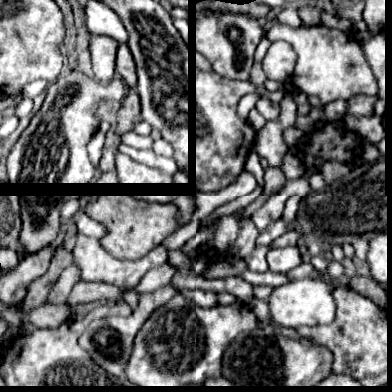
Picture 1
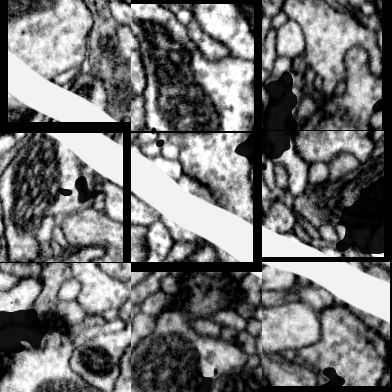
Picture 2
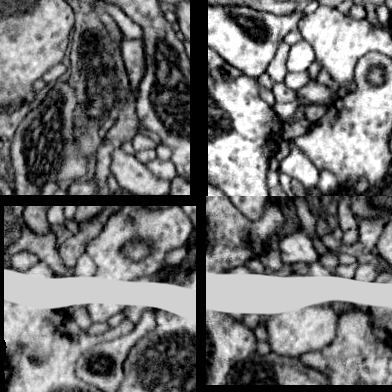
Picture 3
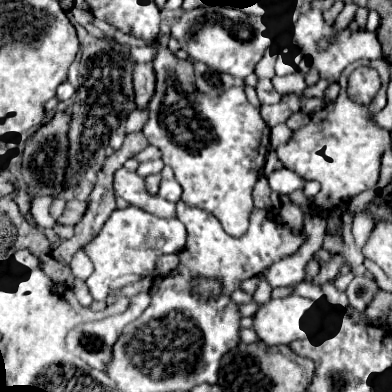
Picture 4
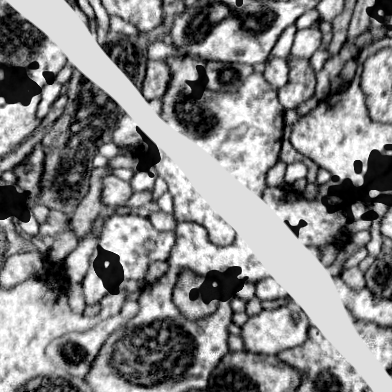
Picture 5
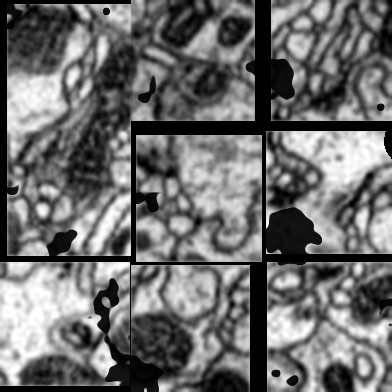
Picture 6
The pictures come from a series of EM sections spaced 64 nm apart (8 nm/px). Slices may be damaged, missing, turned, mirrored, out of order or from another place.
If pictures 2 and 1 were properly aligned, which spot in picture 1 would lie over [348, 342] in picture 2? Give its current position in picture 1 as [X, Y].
[356, 323]

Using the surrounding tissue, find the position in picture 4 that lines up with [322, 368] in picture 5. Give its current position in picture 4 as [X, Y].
[329, 361]

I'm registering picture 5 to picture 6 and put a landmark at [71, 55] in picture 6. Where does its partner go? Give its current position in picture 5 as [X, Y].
[51, 65]

